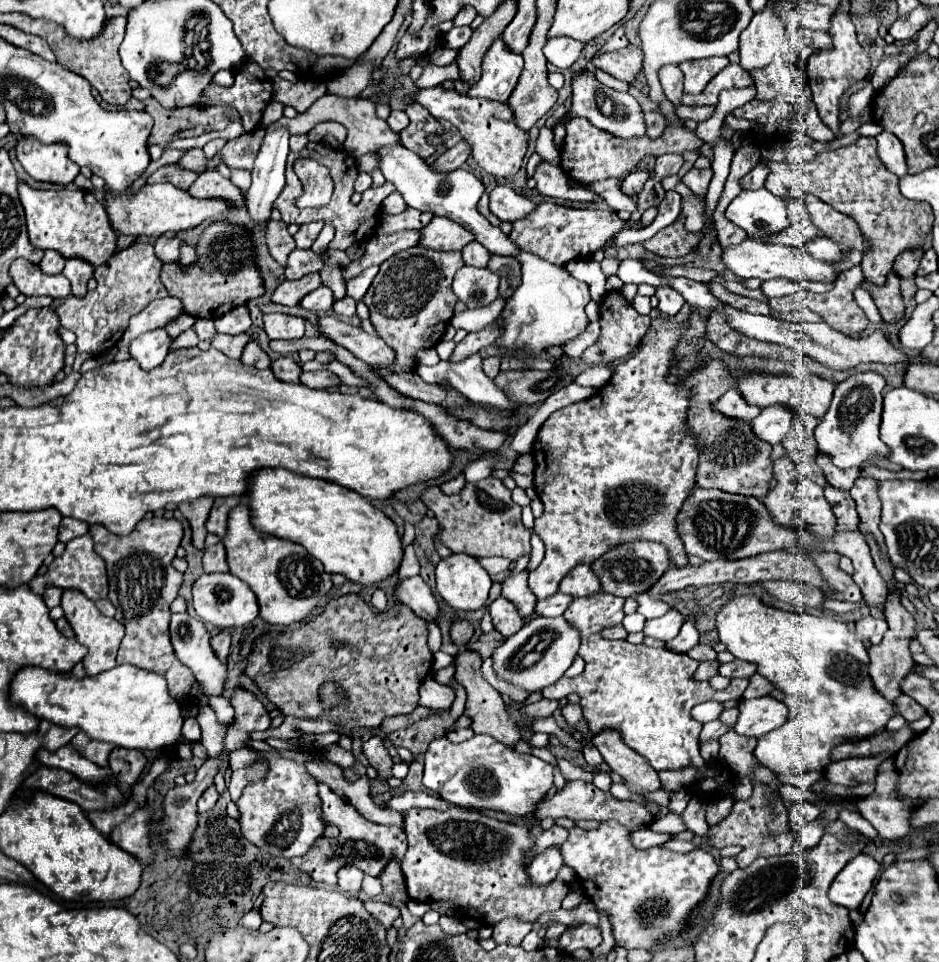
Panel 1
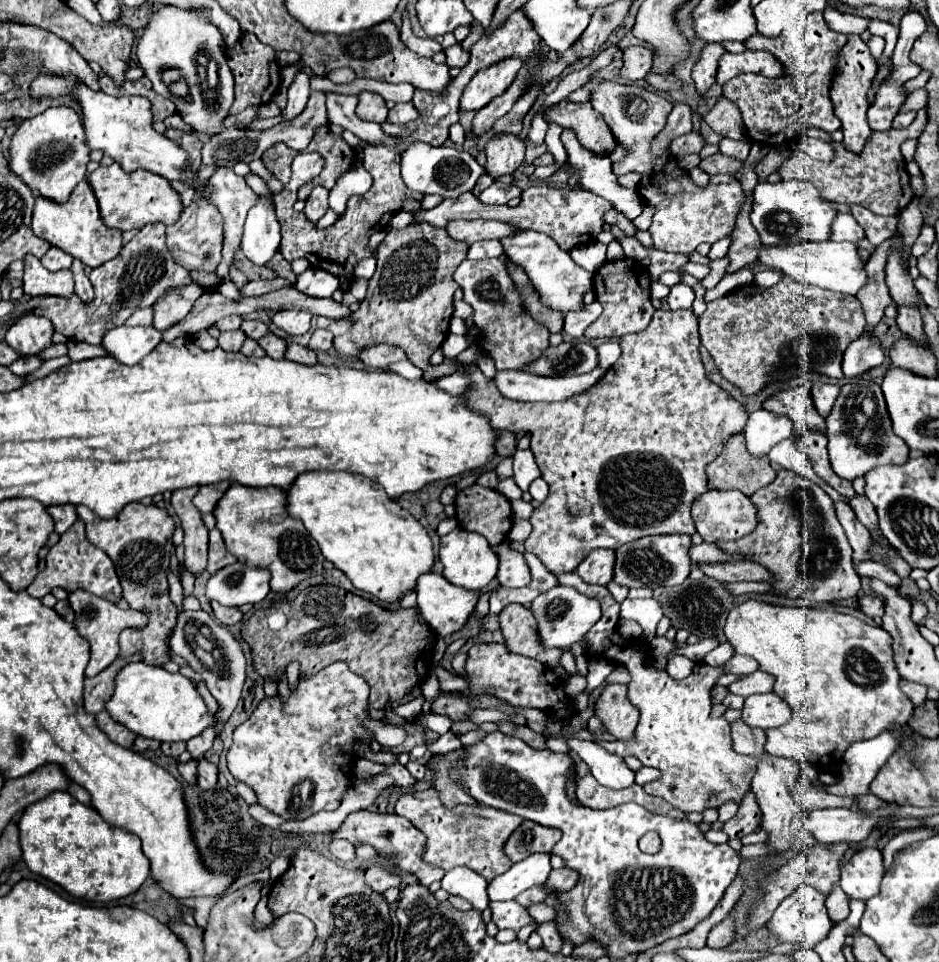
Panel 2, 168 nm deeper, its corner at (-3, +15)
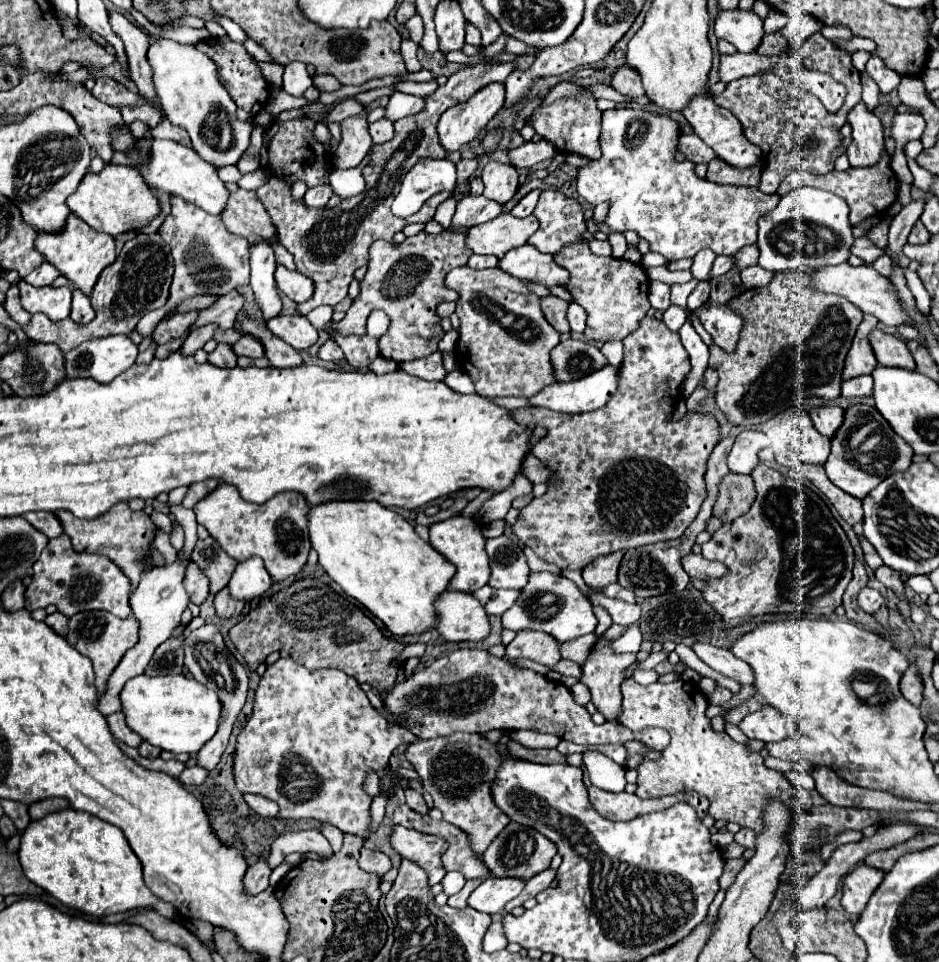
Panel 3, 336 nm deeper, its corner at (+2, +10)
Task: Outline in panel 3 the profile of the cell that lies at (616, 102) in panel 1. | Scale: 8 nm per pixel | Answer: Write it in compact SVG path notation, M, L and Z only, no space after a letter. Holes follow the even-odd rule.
M616 106L602 112L602 158L590 162L586 168L578 170L578 194L586 198L592 206L610 202L606 224L614 232L634 230L640 238L650 242L650 250L662 254L668 262L680 258L694 258L698 250L710 248L714 254L736 254L742 246L756 242L758 218L772 210L780 196L764 194L758 188L744 188L732 184L716 184L710 180L698 178L694 172L695 164L676 162L676 146L680 138L678 124L666 116L656 114L646 108L628 108Z

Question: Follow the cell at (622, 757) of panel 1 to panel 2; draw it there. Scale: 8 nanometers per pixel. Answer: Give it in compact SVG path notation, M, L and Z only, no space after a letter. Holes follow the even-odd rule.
M609 683L595 701L595 715L601 717L603 727L619 741L633 739L639 721L639 711L627 699L627 685Z

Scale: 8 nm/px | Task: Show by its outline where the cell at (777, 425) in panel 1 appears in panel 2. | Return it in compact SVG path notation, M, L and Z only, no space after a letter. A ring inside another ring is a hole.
M765 409L755 411L749 415L743 431L747 451L751 457L765 457L779 441L791 437L791 429L793 423L789 423L787 417L775 417ZM767 417L771 417L771 423Z

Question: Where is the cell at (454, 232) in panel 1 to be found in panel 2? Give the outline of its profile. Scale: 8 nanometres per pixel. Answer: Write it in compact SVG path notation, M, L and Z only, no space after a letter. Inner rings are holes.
M473 219L473 221L451 221L447 225L447 231L453 239L463 241L467 245L475 243L475 241L485 241L485 239L505 239L511 233L517 233L517 225L509 225L509 223L501 223L495 219Z

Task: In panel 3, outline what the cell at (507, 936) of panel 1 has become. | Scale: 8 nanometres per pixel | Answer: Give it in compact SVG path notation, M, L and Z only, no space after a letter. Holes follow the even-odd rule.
M542 870L540 874L532 876L532 878L528 880L526 888L522 890L522 894L520 894L520 896L516 896L516 898L506 906L506 912L510 912L514 906L524 904L528 898L534 898L534 896L536 896L538 892L542 892L544 888L548 888L548 886L550 886L550 882L554 880L554 876L556 876L556 872L554 872L554 870Z

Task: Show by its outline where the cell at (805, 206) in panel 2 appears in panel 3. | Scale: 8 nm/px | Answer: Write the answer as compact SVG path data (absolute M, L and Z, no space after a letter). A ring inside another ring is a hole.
M796 188L784 194L774 210L764 214L758 222L758 266L770 272L816 268L824 264L846 262L852 246L852 226L848 222L846 202L826 190Z

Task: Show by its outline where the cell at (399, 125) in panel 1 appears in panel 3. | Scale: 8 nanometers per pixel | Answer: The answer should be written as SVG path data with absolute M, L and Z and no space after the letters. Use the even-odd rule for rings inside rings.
M380 118L370 124L370 134L374 142L388 142L394 138L394 122L388 118Z

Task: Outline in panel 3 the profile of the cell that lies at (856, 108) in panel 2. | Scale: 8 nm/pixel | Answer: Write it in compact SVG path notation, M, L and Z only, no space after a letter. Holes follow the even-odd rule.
M858 102L848 112L848 124L852 126L852 142L846 148L850 166L864 168L876 164L884 148L882 122L866 108L864 102Z

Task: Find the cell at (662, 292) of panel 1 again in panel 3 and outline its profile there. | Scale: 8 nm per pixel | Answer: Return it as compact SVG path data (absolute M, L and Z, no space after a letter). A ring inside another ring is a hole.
M672 304L672 306L670 306L666 312L664 312L664 316L662 316L662 322L664 322L664 324L670 328L670 330L678 332L678 330L680 330L680 326L684 324L686 316L688 316L688 308Z

